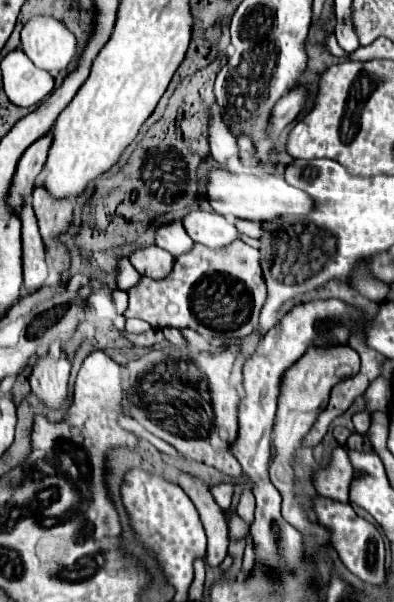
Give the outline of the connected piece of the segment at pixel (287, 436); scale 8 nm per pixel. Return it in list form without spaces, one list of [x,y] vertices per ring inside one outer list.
[[[333,345],[333,347],[309,349],[299,361],[295,361],[295,365],[291,365],[291,369],[287,369],[287,373],[283,375],[283,381],[281,381],[281,389],[279,389],[277,423],[275,423],[275,439],[273,439],[273,443],[277,447],[277,457],[275,457],[275,461],[273,461],[271,469],[269,469],[269,473],[271,473],[271,483],[283,495],[281,515],[283,515],[285,521],[289,521],[293,527],[297,527],[305,535],[305,547],[307,547],[311,557],[313,557],[313,553],[315,553],[315,549],[319,545],[329,541],[329,533],[319,523],[307,521],[307,517],[303,515],[299,503],[293,499],[295,473],[293,473],[293,467],[291,467],[291,457],[293,457],[295,449],[301,445],[301,439],[313,427],[317,415],[327,407],[329,393],[331,393],[333,385],[337,385],[341,381],[341,375],[337,371],[343,371],[343,367],[351,367],[351,369],[360,367],[359,355],[349,345]]]

